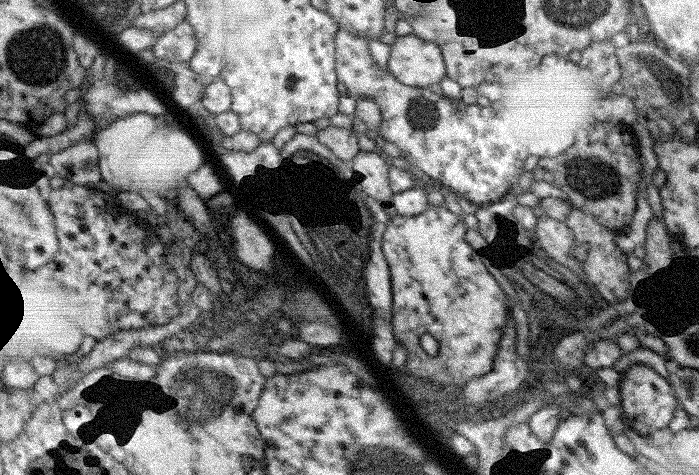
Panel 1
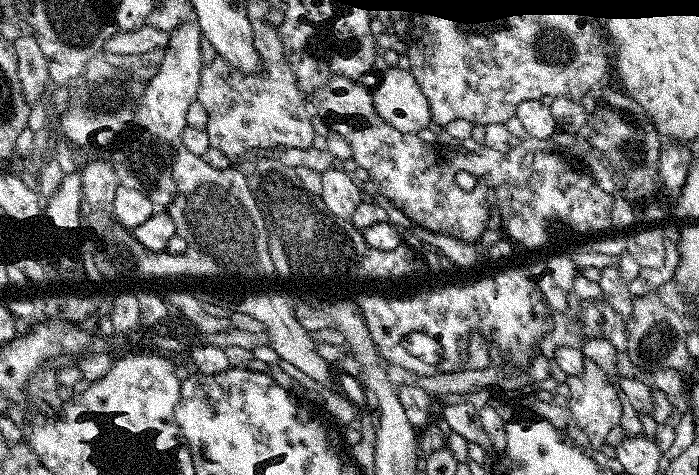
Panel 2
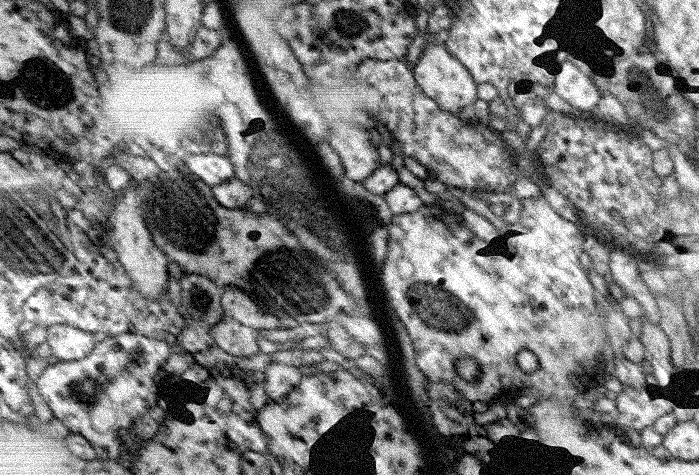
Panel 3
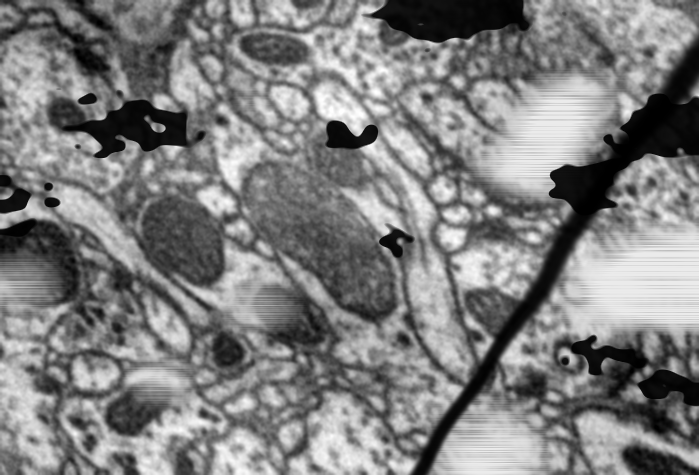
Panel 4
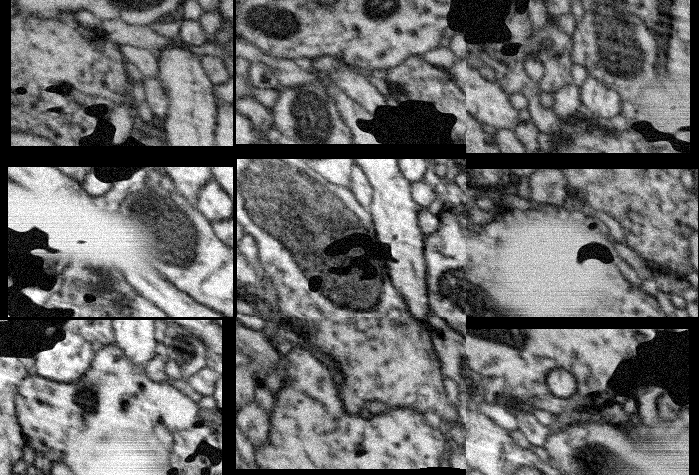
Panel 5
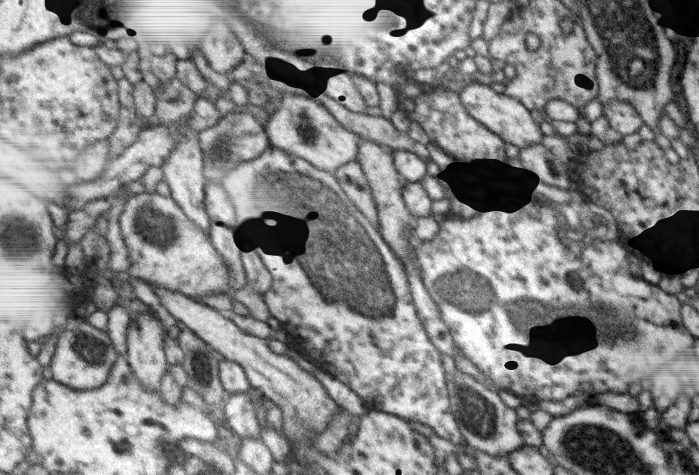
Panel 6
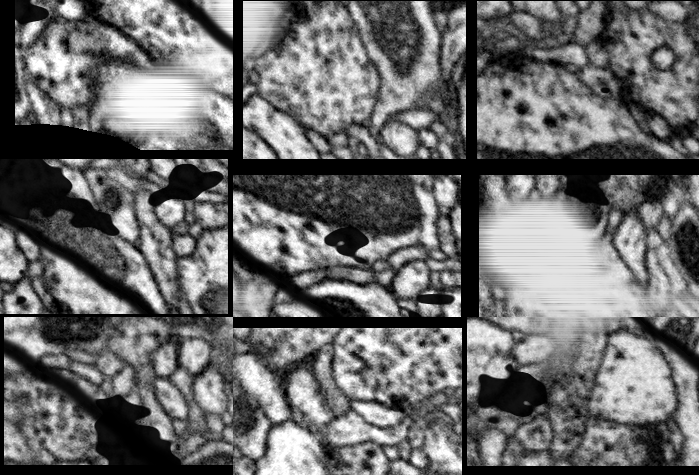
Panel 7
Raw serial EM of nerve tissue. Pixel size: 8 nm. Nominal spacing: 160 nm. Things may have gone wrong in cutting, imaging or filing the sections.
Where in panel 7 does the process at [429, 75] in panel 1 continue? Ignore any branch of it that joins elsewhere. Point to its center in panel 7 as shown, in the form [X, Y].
[279, 130]

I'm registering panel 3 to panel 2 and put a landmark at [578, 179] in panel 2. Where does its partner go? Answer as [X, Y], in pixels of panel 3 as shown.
[612, 137]

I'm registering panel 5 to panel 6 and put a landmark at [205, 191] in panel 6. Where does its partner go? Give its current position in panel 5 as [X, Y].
[212, 199]

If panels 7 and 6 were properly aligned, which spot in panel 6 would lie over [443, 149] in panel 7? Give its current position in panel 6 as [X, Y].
[674, 139]

